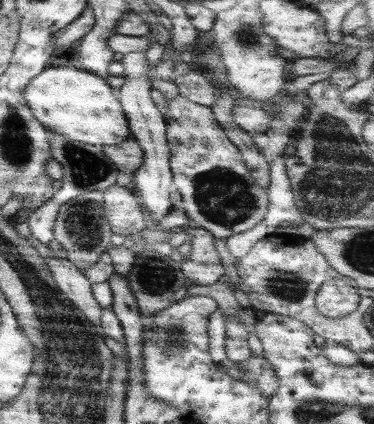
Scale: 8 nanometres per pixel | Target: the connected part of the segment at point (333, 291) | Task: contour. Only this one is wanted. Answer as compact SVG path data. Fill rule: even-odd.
M336 277L320 284L315 293L314 306L322 316L336 319L354 311L358 301L356 285Z

